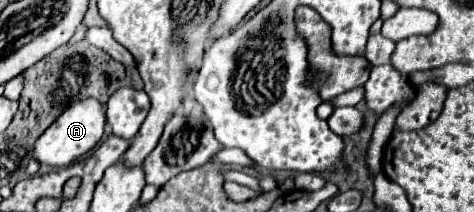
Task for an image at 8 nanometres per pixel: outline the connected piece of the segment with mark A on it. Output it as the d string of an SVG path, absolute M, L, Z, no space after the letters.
M81 99L69 105L67 111L61 113L61 117L57 117L57 121L53 121L51 127L45 129L45 133L37 139L35 159L41 161L43 165L53 165L53 167L71 165L99 143L103 131L105 131L105 109L99 103L99 99Z

